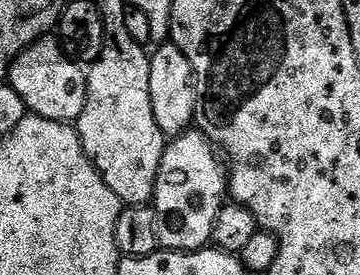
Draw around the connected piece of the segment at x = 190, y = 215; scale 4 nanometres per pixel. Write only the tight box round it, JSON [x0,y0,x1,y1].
[151,131,227,253]

